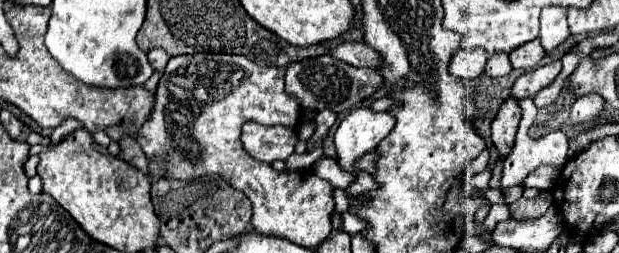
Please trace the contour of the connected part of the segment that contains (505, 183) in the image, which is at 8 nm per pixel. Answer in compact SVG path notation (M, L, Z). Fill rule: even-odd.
M525 98L518 101L523 116L516 134L515 146L509 158L505 160L505 166L503 166L501 188L509 188L509 186L521 184L529 172L533 172L535 168L539 168L539 166L543 166L543 164L553 164L553 166L561 168L561 166L567 162L567 136L565 136L563 130L555 130L555 132L551 132L551 134L547 134L547 136L539 139L533 139L531 136L528 136L530 119L536 119L537 115L537 108L530 99L532 98Z

